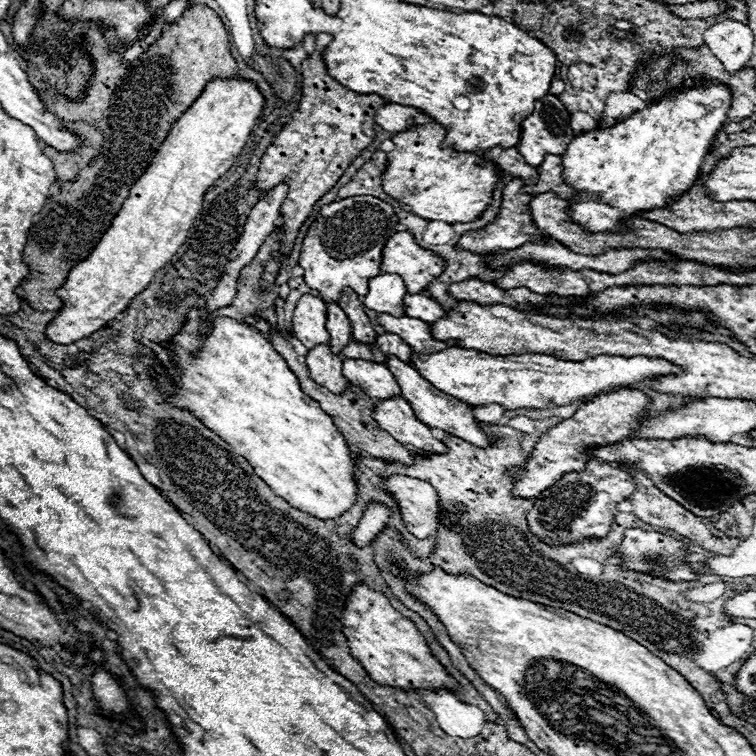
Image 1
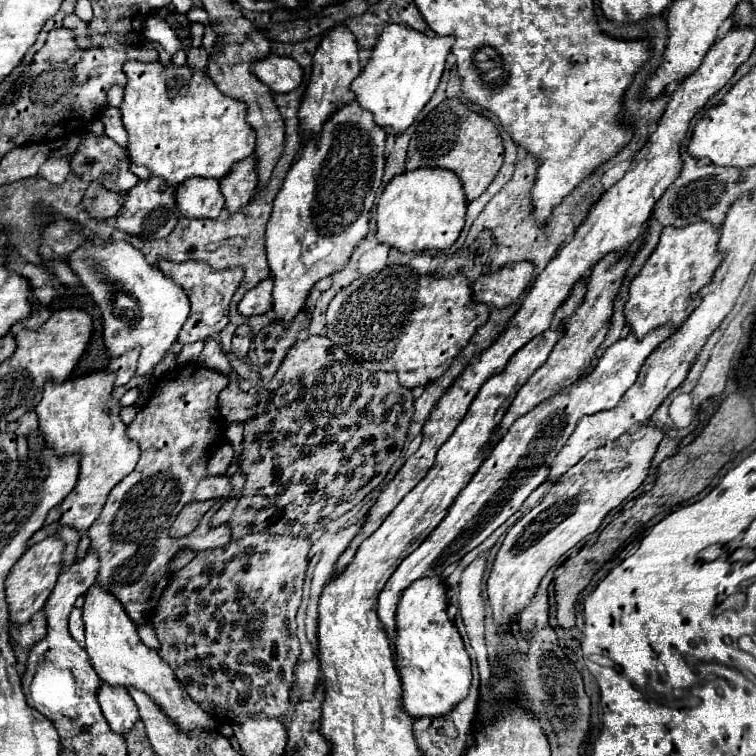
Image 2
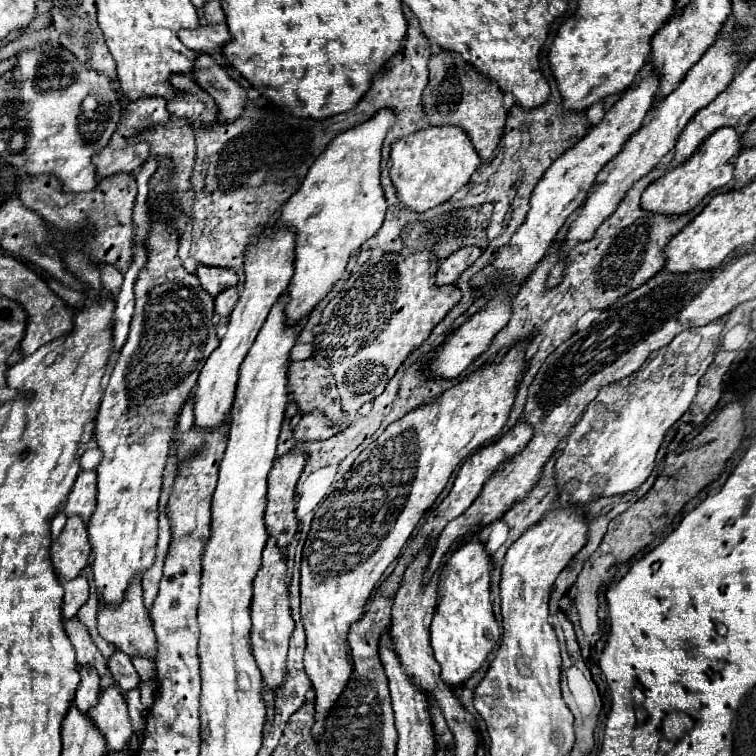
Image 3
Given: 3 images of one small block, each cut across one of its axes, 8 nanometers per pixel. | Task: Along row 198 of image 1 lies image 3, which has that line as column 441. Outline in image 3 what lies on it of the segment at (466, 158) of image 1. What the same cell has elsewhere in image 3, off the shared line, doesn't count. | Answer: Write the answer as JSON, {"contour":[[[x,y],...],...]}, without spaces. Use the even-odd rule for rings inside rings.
{"contour":[[[530,340],[524,344],[516,344],[510,352],[500,360],[500,364],[472,372],[466,380],[446,390],[442,396],[432,400],[432,404],[424,404],[424,408],[412,410],[404,418],[392,422],[374,442],[370,442],[358,458],[352,462],[350,470],[334,482],[334,492],[326,496],[312,518],[312,528],[308,532],[304,550],[302,550],[302,578],[300,578],[300,600],[302,600],[302,624],[306,628],[306,654],[304,666],[306,674],[316,690],[316,722],[312,726],[312,736],[316,740],[324,734],[324,722],[340,692],[346,688],[354,664],[348,646],[348,630],[350,624],[358,622],[364,616],[364,606],[372,598],[372,590],[386,568],[400,556],[404,544],[414,532],[416,524],[424,516],[426,510],[432,508],[436,498],[446,486],[452,470],[466,460],[472,452],[498,438],[506,426],[508,412],[512,408],[512,400],[516,394],[516,382],[520,380],[520,372],[524,372],[524,352]]]}

